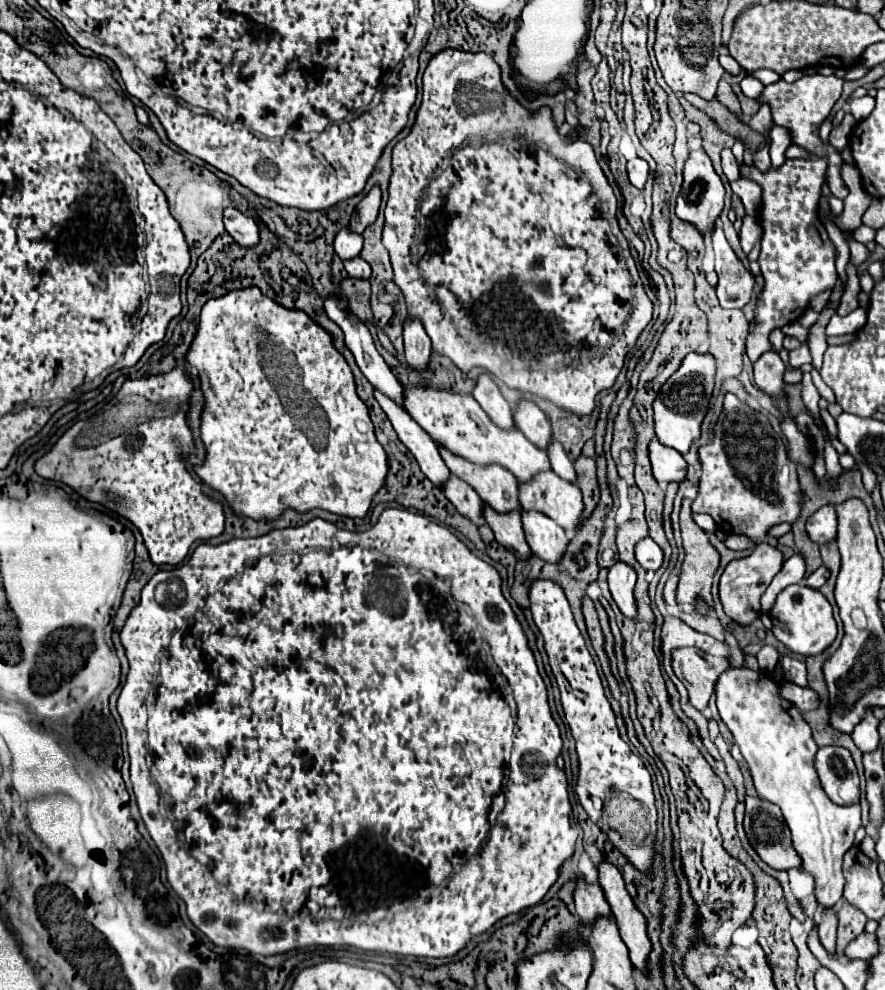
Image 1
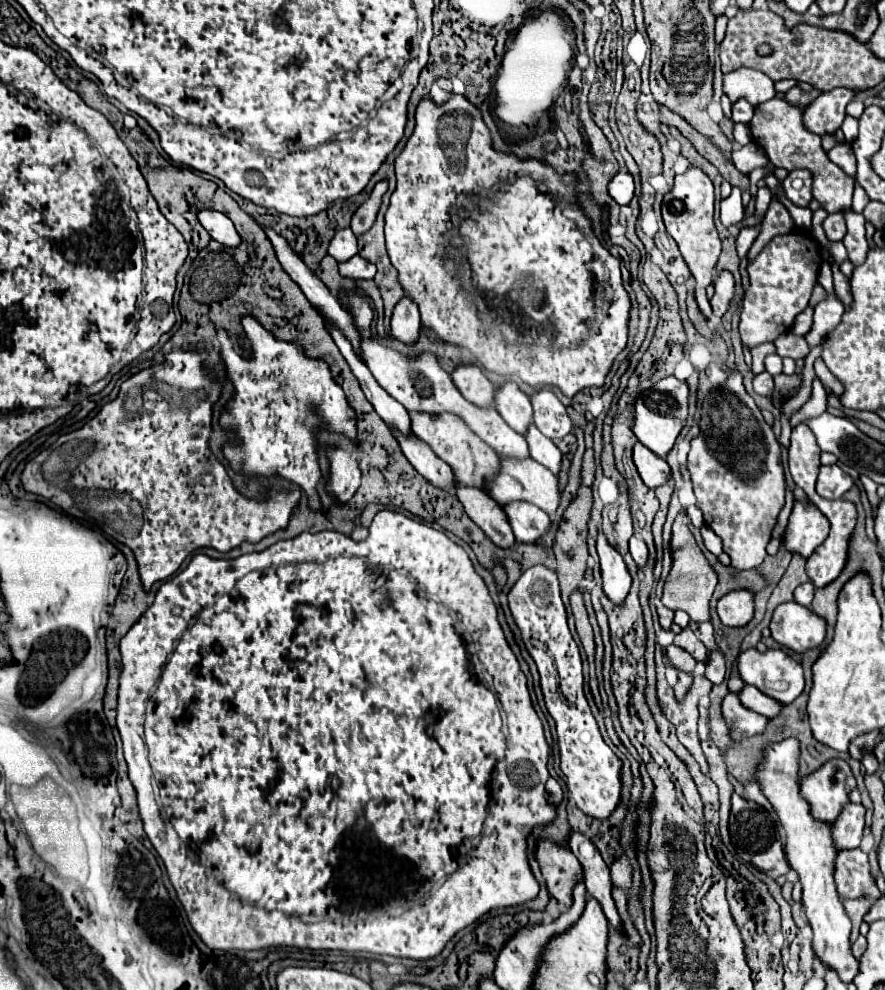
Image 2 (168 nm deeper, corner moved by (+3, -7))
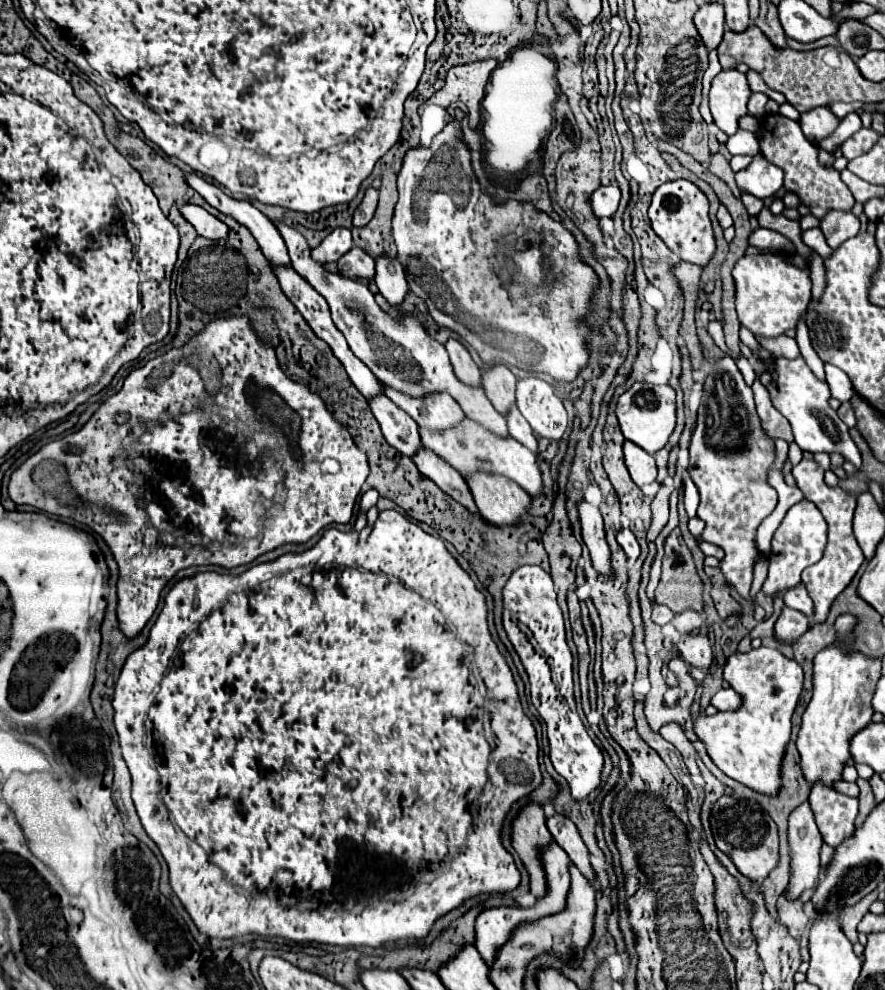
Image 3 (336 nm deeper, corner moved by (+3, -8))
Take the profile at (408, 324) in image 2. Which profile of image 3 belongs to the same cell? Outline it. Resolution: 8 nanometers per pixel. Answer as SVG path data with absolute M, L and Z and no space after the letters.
M381 255L375 261L375 283L381 291L381 295L391 303L391 305L399 305L403 301L403 297L407 295L409 287L405 281L405 271L401 267L401 263L397 259L389 259L387 255Z

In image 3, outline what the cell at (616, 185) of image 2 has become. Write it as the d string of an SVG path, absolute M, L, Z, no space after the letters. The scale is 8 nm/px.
M609 185L609 187L599 187L591 193L591 211L597 219L603 217L611 217L617 211L621 199L621 191L617 185Z

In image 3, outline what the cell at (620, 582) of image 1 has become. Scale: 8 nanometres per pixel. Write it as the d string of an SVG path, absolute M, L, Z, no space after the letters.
M579 501L577 513L579 513L579 523L581 523L581 537L583 537L585 545L589 547L595 569L599 569L601 573L611 573L611 569L609 569L611 551L603 537L603 519L601 519L599 507L595 507L587 501Z

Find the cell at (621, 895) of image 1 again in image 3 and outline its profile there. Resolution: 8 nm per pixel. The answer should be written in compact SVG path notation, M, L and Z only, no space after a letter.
M555 813L555 815L547 817L547 827L549 827L555 843L561 845L561 849L571 857L571 861L577 865L577 869L585 877L593 879L595 873L593 873L591 863L589 863L589 851L587 851L583 839L579 835L575 823L569 817Z

